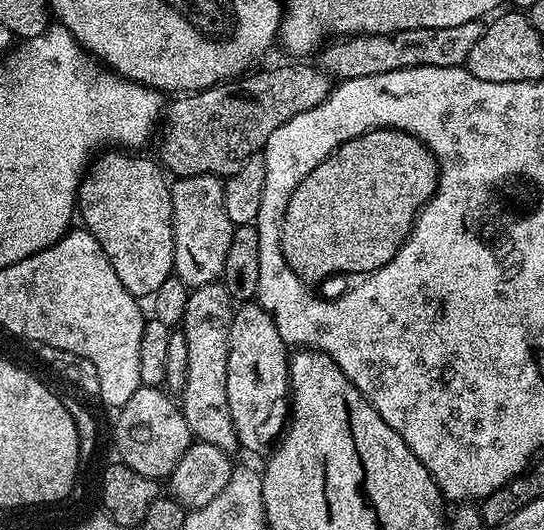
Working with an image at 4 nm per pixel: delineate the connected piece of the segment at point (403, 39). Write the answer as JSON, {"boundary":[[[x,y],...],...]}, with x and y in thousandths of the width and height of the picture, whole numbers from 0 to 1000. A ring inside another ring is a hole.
{"boundary":[[[888,40],[842,45],[836,53],[754,53],[730,64],[649,64],[625,68],[605,77],[586,96],[586,123],[610,142],[612,149],[631,151],[658,143],[695,143],[702,136],[732,136],[739,128],[835,128],[853,125],[860,115],[871,83],[886,68],[892,43]]]}

